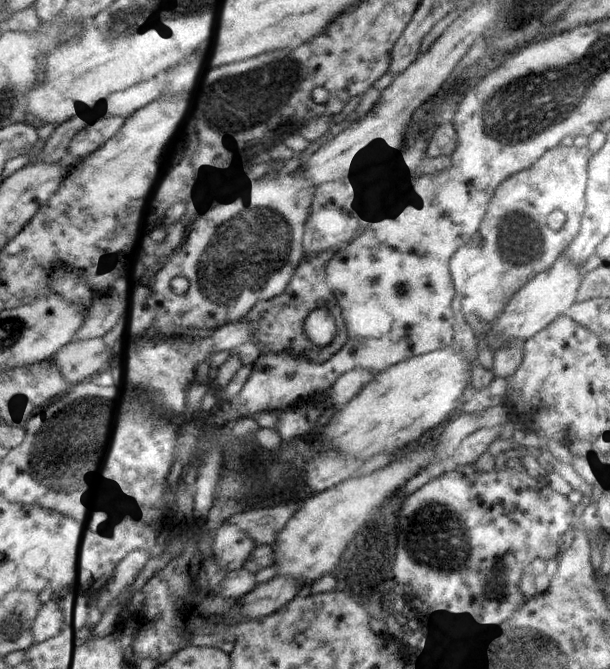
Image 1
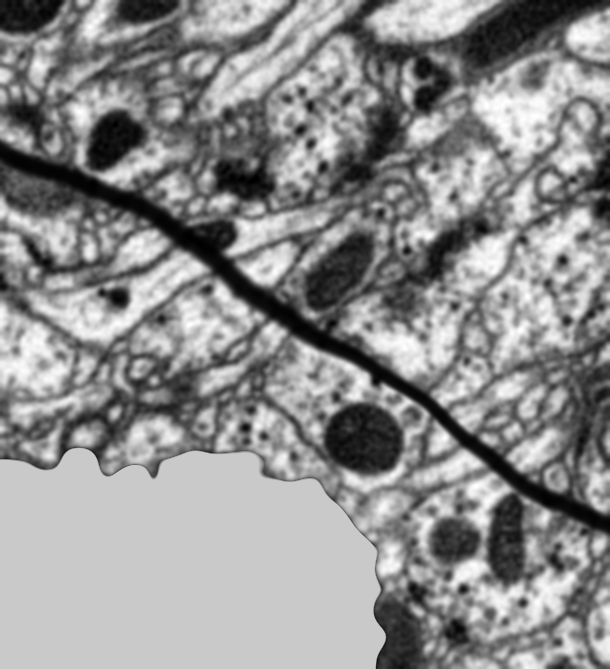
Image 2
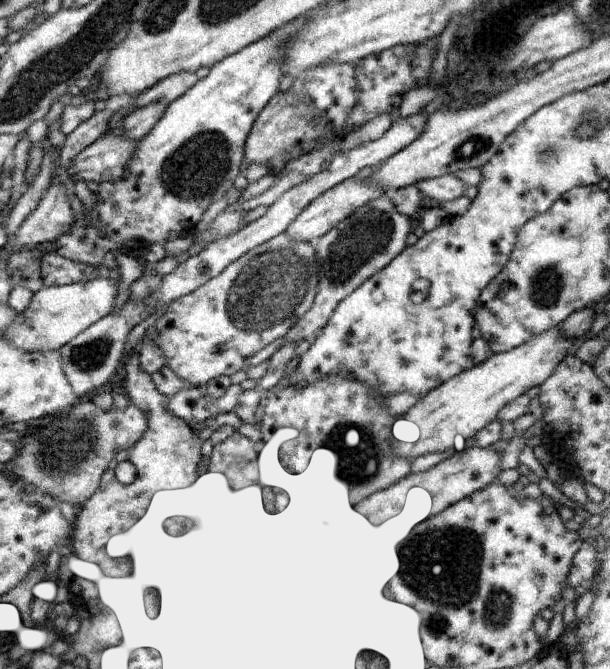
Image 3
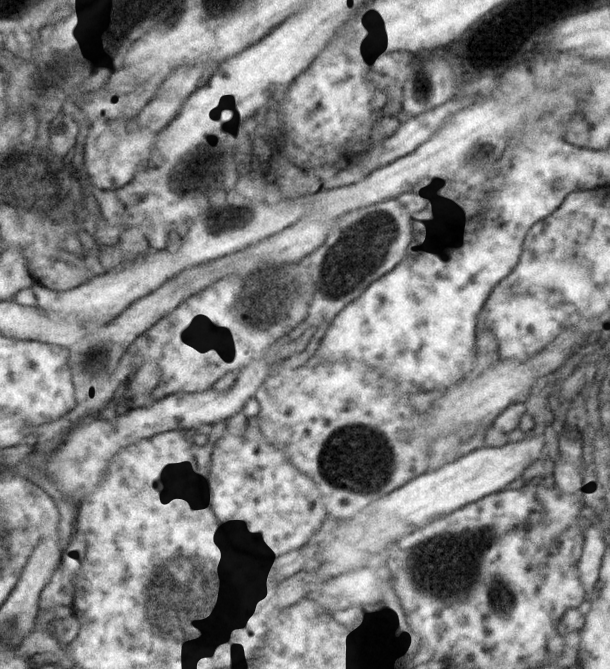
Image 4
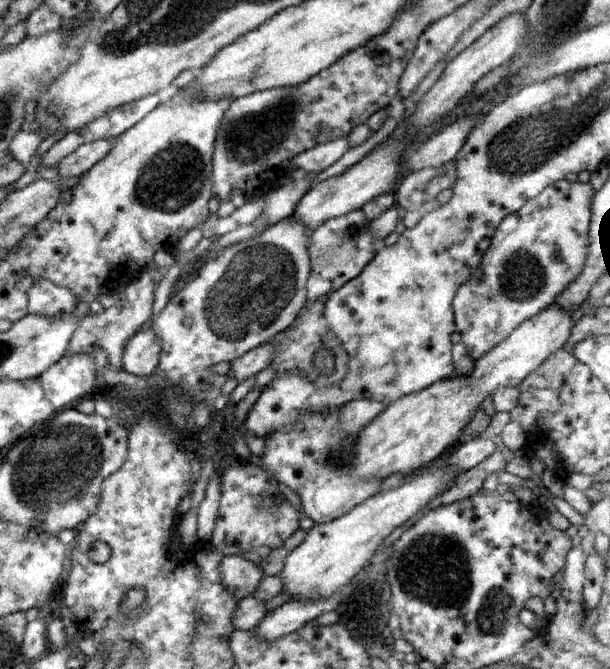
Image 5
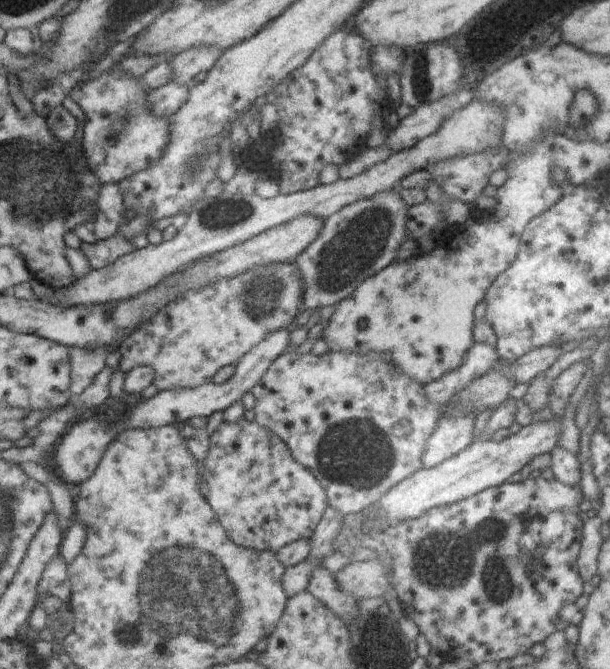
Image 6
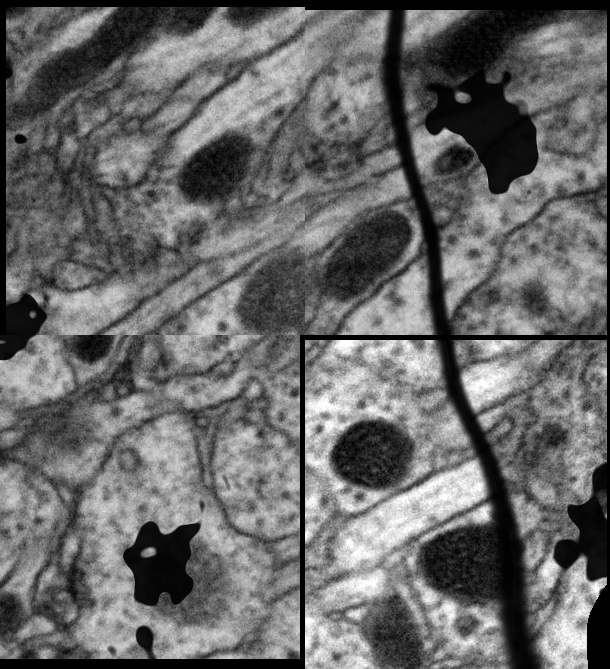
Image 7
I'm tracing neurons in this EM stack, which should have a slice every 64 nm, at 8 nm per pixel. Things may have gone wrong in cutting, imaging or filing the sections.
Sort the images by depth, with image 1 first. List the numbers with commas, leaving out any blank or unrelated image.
1, 5, 3, 7, 4, 6, 2

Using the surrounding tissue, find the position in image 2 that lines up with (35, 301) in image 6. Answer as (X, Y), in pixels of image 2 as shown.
(43, 287)

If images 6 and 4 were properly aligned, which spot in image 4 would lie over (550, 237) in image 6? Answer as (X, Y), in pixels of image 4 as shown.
(552, 242)

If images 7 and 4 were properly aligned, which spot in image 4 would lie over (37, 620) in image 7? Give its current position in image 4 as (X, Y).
(40, 638)

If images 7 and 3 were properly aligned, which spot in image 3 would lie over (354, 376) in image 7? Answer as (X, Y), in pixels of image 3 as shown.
(336, 375)

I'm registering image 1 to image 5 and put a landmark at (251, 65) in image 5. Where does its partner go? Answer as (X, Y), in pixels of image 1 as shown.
(239, 30)

